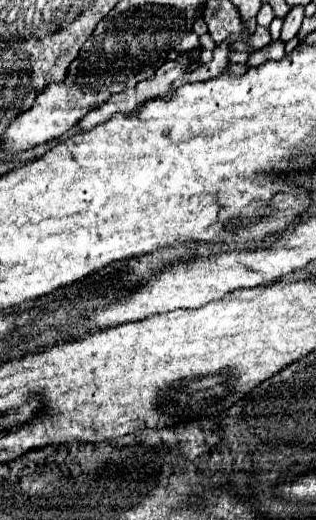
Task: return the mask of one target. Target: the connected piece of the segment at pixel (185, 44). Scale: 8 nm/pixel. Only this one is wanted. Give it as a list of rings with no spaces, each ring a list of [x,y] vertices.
[[[188,33],[188,35],[180,41],[180,45],[176,47],[176,51],[186,53],[186,51],[194,51],[194,49],[198,49],[198,47],[200,47],[200,43],[198,43],[198,35],[196,35],[196,33]]]

